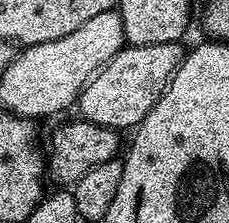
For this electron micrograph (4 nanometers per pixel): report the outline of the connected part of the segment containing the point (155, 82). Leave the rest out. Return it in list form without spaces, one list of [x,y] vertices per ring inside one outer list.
[[[175,42],[122,47],[119,53],[115,53],[115,57],[111,57],[111,61],[107,61],[95,72],[82,89],[79,96],[80,118],[114,129],[136,129],[143,117],[147,117],[147,113],[155,109],[155,101],[159,101],[159,97],[173,80],[177,67],[185,58],[187,51],[181,46],[180,42]]]

